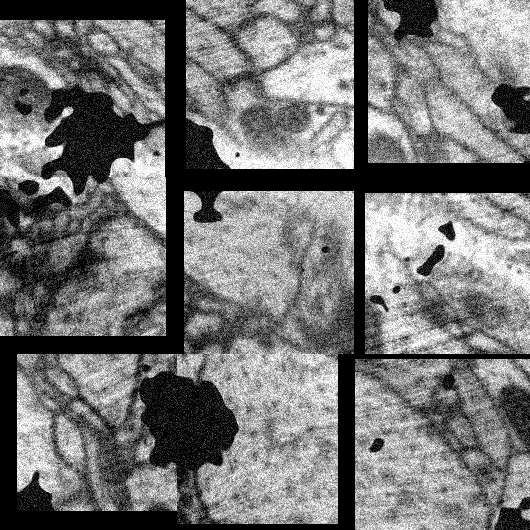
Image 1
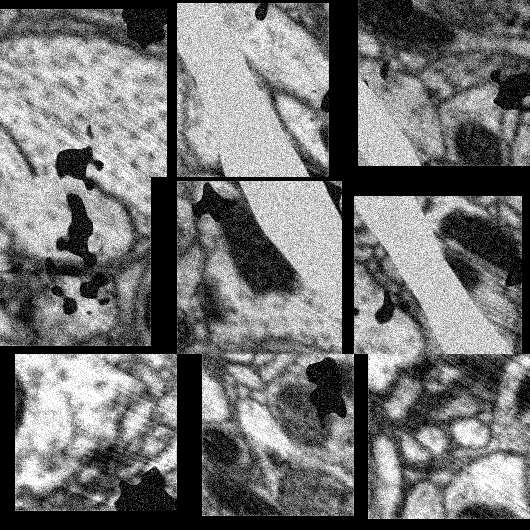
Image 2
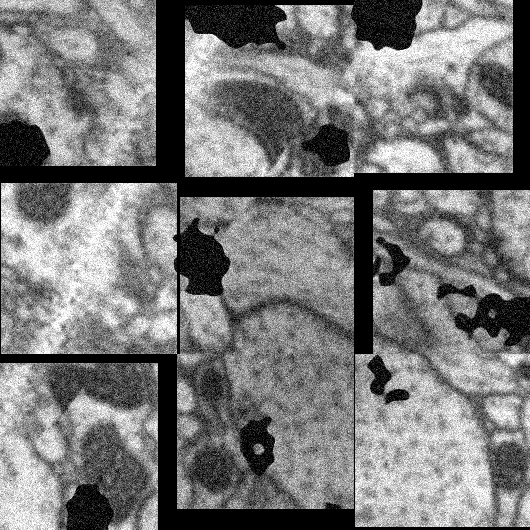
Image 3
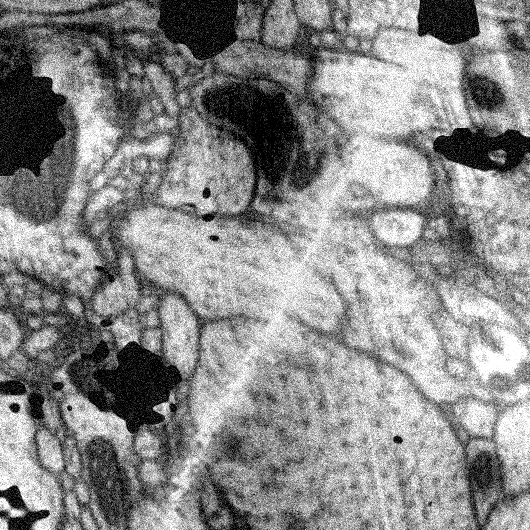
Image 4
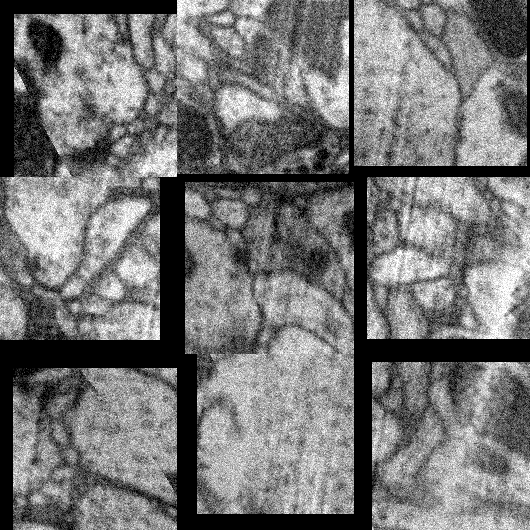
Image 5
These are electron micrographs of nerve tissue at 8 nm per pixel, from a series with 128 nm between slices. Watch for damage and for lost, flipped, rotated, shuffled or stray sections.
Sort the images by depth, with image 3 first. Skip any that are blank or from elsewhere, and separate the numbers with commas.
3, 4, 1, 5, 2

